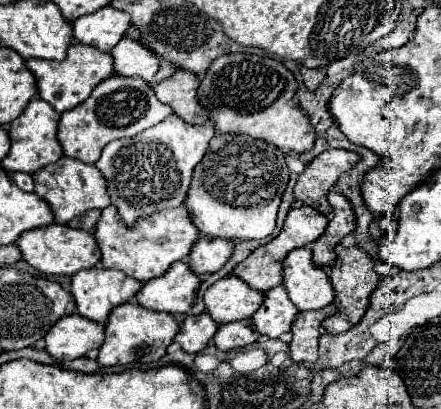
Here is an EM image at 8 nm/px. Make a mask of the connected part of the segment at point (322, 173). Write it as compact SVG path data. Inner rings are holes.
M328 149L314 157L304 173L300 173L296 187L294 187L294 199L314 207L322 215L330 215L332 209L326 201L328 191L334 187L338 177L352 169L358 163L358 153L344 151L344 149Z

